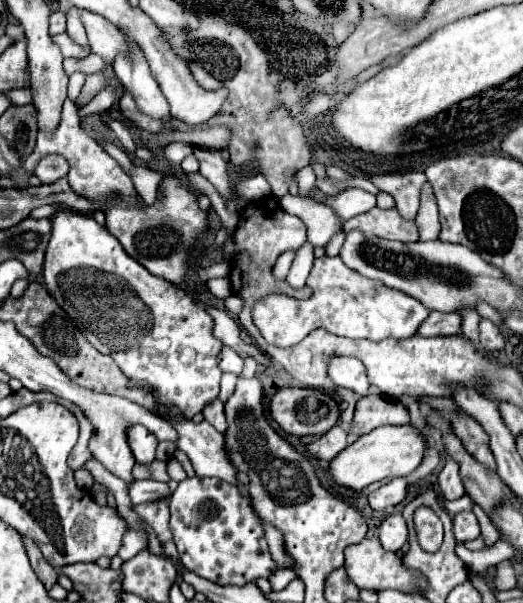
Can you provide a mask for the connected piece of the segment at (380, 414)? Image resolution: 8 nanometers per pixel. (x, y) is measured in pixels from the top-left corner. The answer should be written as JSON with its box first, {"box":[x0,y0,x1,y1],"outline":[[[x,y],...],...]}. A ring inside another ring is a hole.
{"box":[350,394,410,434],"outline":[[[370,394],[358,400],[354,412],[354,426],[350,428],[352,434],[368,434],[370,430],[386,424],[408,424],[410,416],[408,410],[394,400],[388,400],[380,394]]]}

